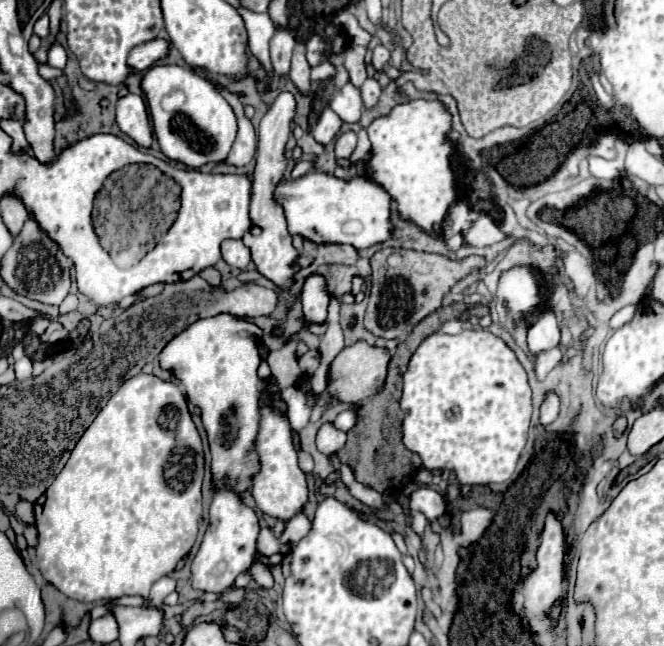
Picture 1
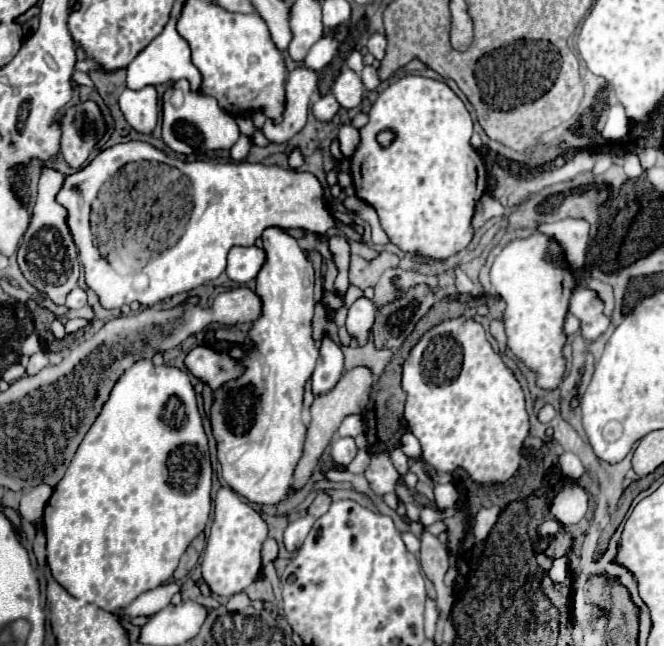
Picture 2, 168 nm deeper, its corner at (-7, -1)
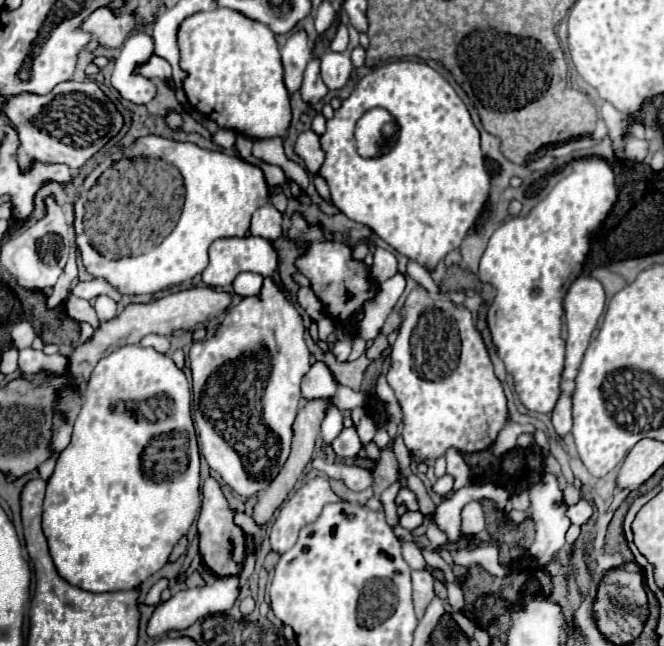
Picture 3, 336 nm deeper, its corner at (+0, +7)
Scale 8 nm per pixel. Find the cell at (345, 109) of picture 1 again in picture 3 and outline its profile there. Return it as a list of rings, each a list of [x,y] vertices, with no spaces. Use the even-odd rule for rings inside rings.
[[[327,52],[321,58],[321,78],[329,90],[345,86],[353,70],[351,58],[345,52]]]

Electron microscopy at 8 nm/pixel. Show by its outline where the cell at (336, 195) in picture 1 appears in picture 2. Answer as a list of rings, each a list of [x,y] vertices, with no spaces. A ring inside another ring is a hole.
[[[124,142],[100,150],[96,160],[66,176],[56,200],[68,210],[66,222],[80,252],[78,258],[86,270],[86,284],[98,294],[104,308],[122,308],[124,304],[132,304],[136,300],[142,302],[142,306],[152,306],[174,294],[190,292],[192,288],[218,278],[226,270],[226,256],[232,246],[252,246],[266,228],[302,228],[314,234],[326,234],[330,228],[336,228],[336,218],[332,214],[332,204],[326,200],[324,186],[310,172],[250,162],[172,160],[146,142]],[[136,160],[156,160],[180,168],[192,180],[194,208],[184,236],[168,252],[150,260],[140,275],[120,276],[112,270],[108,260],[100,256],[94,244],[92,210],[104,180],[114,176],[124,164]]]

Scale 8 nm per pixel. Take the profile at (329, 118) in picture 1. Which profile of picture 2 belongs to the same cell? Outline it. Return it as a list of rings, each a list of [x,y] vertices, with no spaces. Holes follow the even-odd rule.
[[[332,94],[320,96],[320,100],[316,100],[312,104],[312,114],[320,122],[332,122],[332,118],[338,114],[338,110],[340,110],[340,104],[336,102],[336,98]]]

